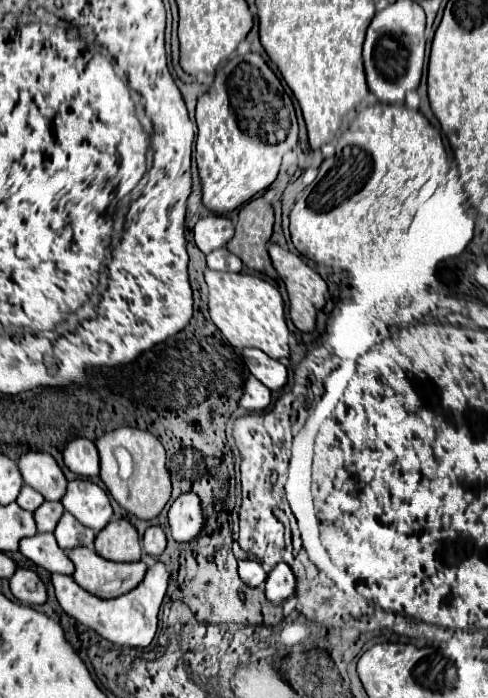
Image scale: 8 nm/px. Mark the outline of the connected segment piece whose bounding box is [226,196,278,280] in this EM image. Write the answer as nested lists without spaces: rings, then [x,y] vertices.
[[[258,196],[250,200],[242,210],[238,212],[238,224],[234,238],[226,244],[226,248],[236,254],[248,268],[258,270],[270,278],[278,278],[268,250],[266,242],[272,236],[274,226],[274,210],[270,202],[264,196]]]

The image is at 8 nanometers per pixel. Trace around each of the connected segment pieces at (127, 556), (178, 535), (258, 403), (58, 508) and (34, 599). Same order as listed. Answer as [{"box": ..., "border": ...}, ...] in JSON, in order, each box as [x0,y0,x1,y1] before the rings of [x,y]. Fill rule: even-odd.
[{"box":[94,520,140,562],"border":[[[110,520],[106,528],[96,534],[94,550],[98,556],[114,562],[136,562],[140,560],[138,532],[128,520]]]},{"box":[168,494,206,542],"border":[[[184,494],[180,496],[170,512],[168,512],[168,524],[170,534],[176,542],[188,542],[194,536],[198,536],[206,526],[206,514],[202,512],[200,498],[196,494]]]},{"box":[240,376,270,412],"border":[[[248,376],[244,394],[240,398],[240,406],[250,412],[260,412],[260,410],[268,408],[268,404],[270,404],[270,390],[254,376]]]},{"box":[34,502,64,532],"border":[[[44,502],[36,512],[34,512],[34,522],[38,532],[52,532],[54,526],[58,524],[58,518],[62,516],[64,508],[60,502]]]},{"box":[10,570,46,606],"border":[[[16,570],[10,578],[10,592],[16,600],[20,600],[26,606],[44,604],[46,602],[46,586],[32,570]]]}]

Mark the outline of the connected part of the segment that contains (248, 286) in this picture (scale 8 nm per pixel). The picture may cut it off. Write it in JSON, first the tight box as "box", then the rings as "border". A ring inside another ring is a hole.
{"box":[204,270,288,358],"border":[[[204,270],[204,280],[208,284],[208,308],[210,318],[224,334],[226,342],[234,348],[258,348],[270,358],[288,358],[288,326],[284,320],[284,302],[276,286],[250,274],[232,274]]]}

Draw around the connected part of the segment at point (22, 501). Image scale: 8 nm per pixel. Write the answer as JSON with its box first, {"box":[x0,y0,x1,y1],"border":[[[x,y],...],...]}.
{"box":[16,486,44,512],"border":[[[22,486],[20,494],[18,494],[18,498],[16,498],[16,504],[18,504],[20,508],[28,510],[28,512],[34,512],[42,502],[44,502],[42,494],[38,494],[32,486]]]}

